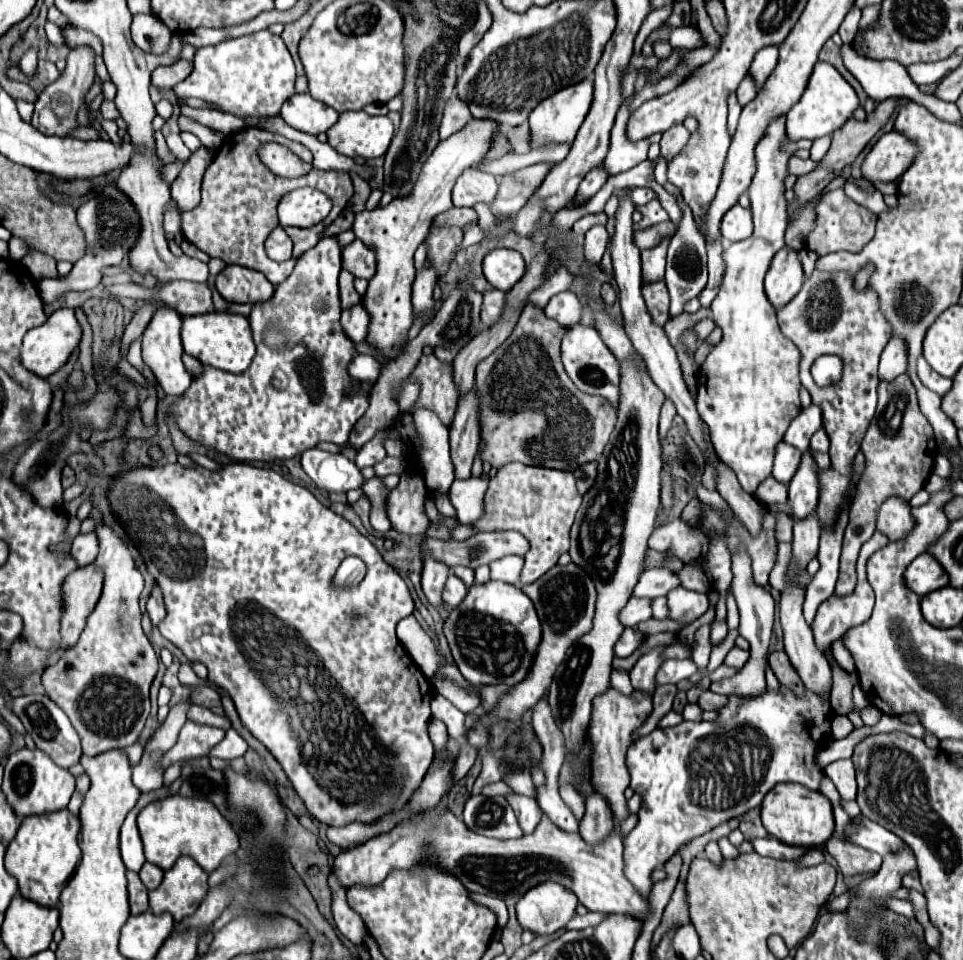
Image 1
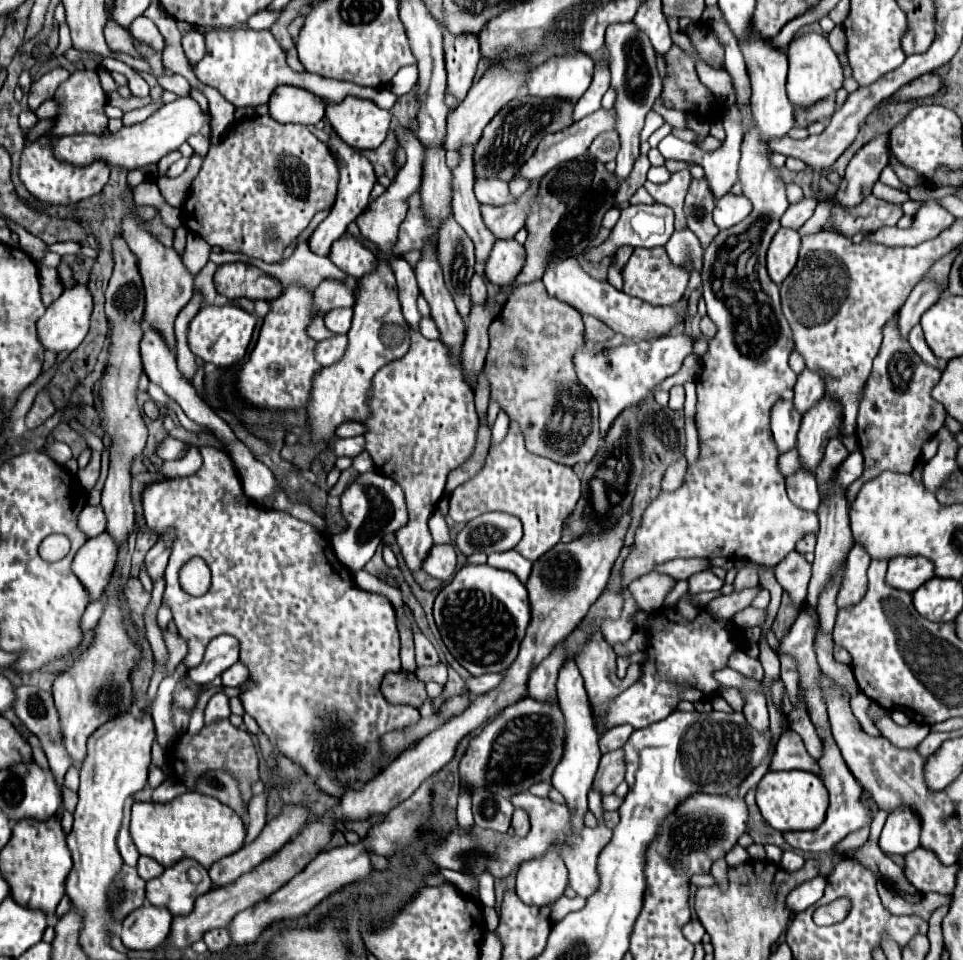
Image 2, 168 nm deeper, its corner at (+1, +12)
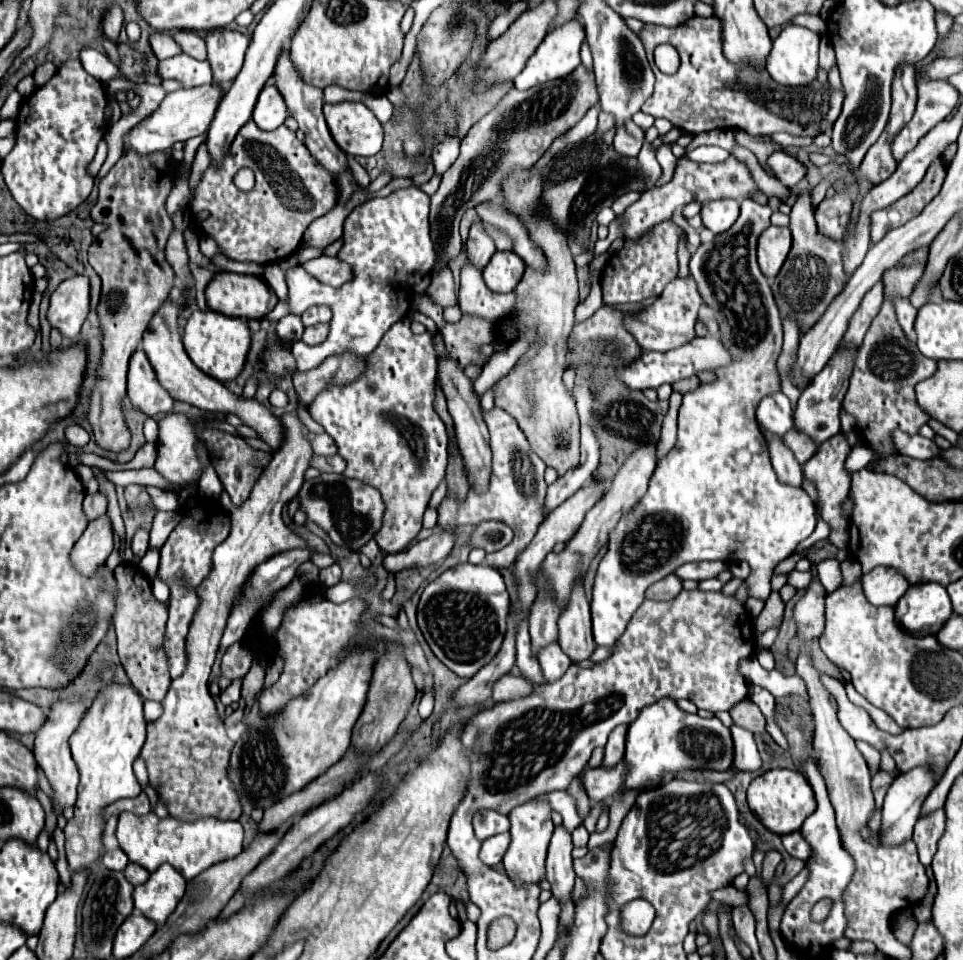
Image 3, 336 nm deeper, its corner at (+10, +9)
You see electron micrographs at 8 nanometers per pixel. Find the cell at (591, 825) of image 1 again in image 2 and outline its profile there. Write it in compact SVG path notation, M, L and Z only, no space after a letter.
M623 749L609 751L601 757L593 789L599 791L601 795L611 795L621 781L623 781Z

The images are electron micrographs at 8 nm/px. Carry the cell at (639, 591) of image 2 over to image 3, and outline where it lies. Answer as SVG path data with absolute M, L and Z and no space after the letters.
M666 576L666 580L660 580L658 584L652 584L646 590L646 598L650 600L672 600L680 594L682 580L678 576Z

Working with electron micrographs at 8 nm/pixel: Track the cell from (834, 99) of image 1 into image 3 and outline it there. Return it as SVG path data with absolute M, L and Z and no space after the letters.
M788 24L772 42L766 70L778 84L808 84L818 72L820 36L808 28Z

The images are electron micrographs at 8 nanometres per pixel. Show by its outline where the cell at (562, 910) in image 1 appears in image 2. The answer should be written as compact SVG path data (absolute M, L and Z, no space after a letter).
M559 857L525 861L517 873L517 897L527 905L553 907L553 903L565 893L567 883L567 867Z

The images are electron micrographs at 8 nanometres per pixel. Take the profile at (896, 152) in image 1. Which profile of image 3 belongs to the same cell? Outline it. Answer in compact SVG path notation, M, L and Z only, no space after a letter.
M836 194L834 198L822 200L816 208L818 232L828 240L842 240L852 216L852 200L846 194Z

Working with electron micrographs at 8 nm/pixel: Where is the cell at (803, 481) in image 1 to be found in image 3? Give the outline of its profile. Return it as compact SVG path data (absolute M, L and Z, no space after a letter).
M836 350L834 356L828 360L828 364L822 368L822 372L818 372L810 386L802 392L798 406L796 406L796 414L794 414L794 426L808 434L814 442L822 444L824 440L828 440L830 436L838 434L840 430L840 408L842 408L842 400L848 388L848 380L852 376L852 368L854 368L854 352L850 350Z

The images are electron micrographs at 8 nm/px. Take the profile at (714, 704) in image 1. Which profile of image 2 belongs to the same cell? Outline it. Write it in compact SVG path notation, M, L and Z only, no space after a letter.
M723 689L723 693L721 693L721 697L735 709L735 711L741 711L743 709L743 697L741 697L741 693L737 691L737 689Z

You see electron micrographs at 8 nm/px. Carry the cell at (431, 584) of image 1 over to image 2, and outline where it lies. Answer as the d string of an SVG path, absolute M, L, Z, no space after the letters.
M413 333L409 353L401 359L391 361L383 369L379 369L379 373L375 373L371 391L371 413L373 413L371 421L365 421L367 425L367 433L363 435L367 439L365 449L371 453L377 471L395 479L405 491L409 523L397 531L397 543L401 547L407 567L411 571L421 571L431 547L435 545L427 527L427 519L435 511L443 495L447 473L463 465L473 455L475 449L479 419L473 405L473 389L463 381L459 365L455 365L455 357L451 355L451 349L443 341L431 341L425 339L421 333Z

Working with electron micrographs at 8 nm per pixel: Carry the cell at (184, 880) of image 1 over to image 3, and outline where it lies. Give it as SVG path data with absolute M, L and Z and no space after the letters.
M162 864L156 872L150 874L146 884L134 888L134 908L156 926L162 926L170 912L174 912L178 906L184 890L186 880L170 864Z

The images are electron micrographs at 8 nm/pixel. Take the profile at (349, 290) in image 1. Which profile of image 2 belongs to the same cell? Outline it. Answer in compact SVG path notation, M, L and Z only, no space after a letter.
M323 279L321 285L315 289L315 305L319 305L319 313L325 315L337 307L353 307L355 297L349 285L341 279Z

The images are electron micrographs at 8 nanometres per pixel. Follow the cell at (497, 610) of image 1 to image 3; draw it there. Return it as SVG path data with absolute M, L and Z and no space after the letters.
M458 564L454 568L448 568L446 572L442 572L434 582L430 582L422 596L420 596L420 604L418 604L418 626L430 646L430 650L436 654L436 658L446 664L454 674L462 676L462 678L470 678L474 676L474 672L478 672L484 664L488 664L494 656L494 652L498 652L504 634L506 634L506 616L510 610L510 596L504 584L502 574L496 568L490 568L486 564Z

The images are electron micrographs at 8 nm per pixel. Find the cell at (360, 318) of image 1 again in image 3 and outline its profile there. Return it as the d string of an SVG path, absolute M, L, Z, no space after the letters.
M318 324L314 328L306 328L302 334L302 342L308 346L316 346L322 340L326 340L326 332L328 332L328 324Z

